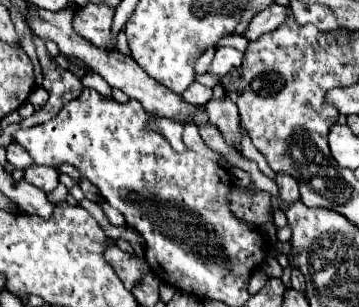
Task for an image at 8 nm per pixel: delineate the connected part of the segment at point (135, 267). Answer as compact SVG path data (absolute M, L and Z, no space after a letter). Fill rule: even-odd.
M113 242L105 250L105 260L117 272L119 280L123 282L123 286L127 290L133 290L133 286L137 286L141 282L141 278L151 272L149 264L143 258L137 258L133 254L127 254L127 252L119 250Z

